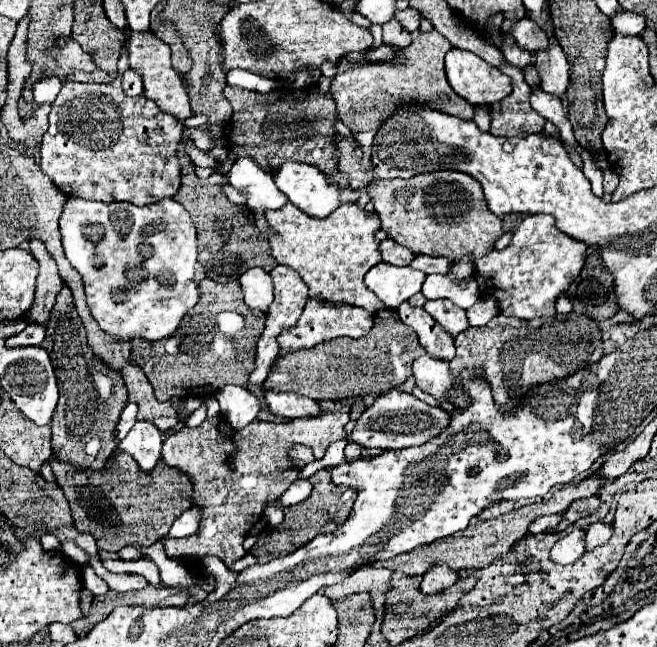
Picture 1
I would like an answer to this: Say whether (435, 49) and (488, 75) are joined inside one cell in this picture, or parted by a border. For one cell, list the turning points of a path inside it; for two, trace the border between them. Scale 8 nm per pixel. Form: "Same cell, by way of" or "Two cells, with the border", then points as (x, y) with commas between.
Two cells, with the border (453, 47), (444, 58), (447, 81), (451, 89), (459, 97), (462, 97), (467, 103), (476, 108)

